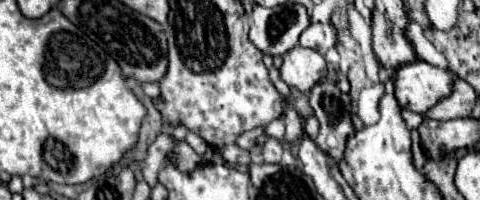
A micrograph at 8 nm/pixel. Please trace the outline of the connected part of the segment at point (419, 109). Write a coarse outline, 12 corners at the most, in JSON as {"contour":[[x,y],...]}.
{"contour":[[423,60],[401,66],[401,108],[425,114],[453,92],[455,74]]}

